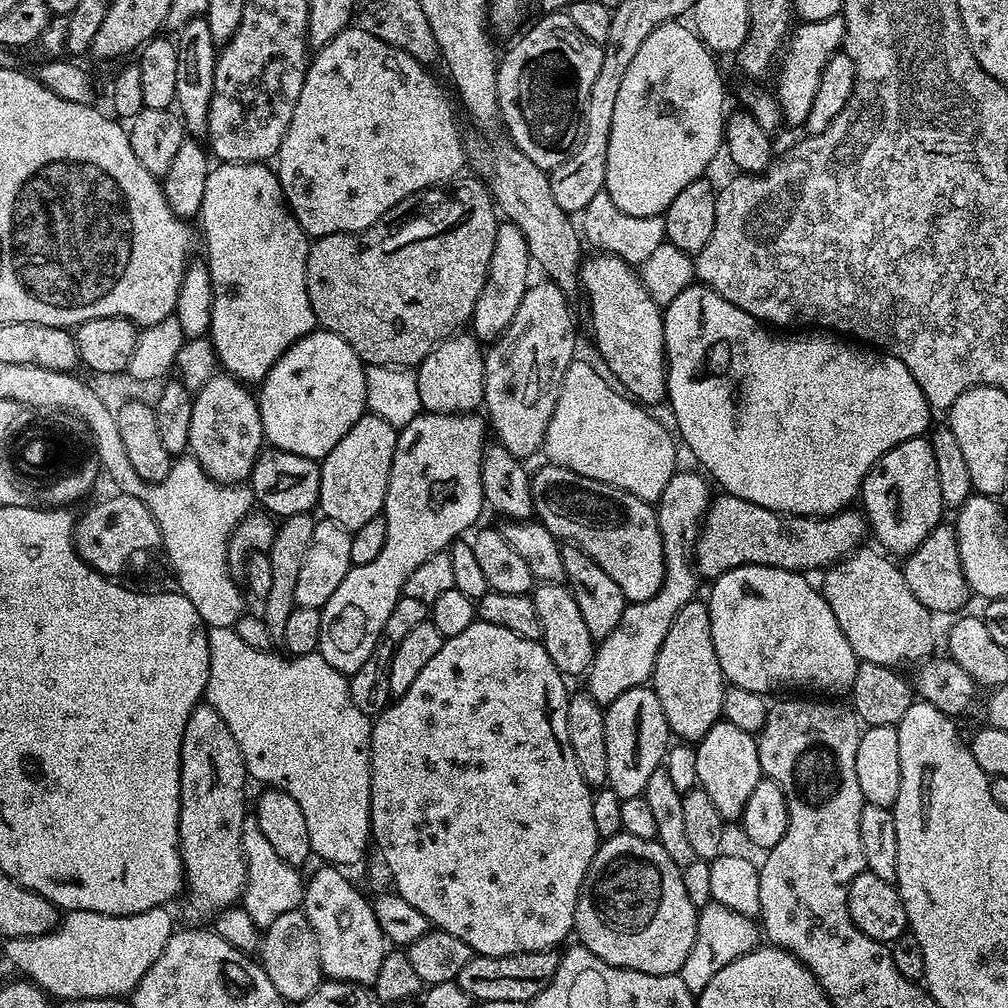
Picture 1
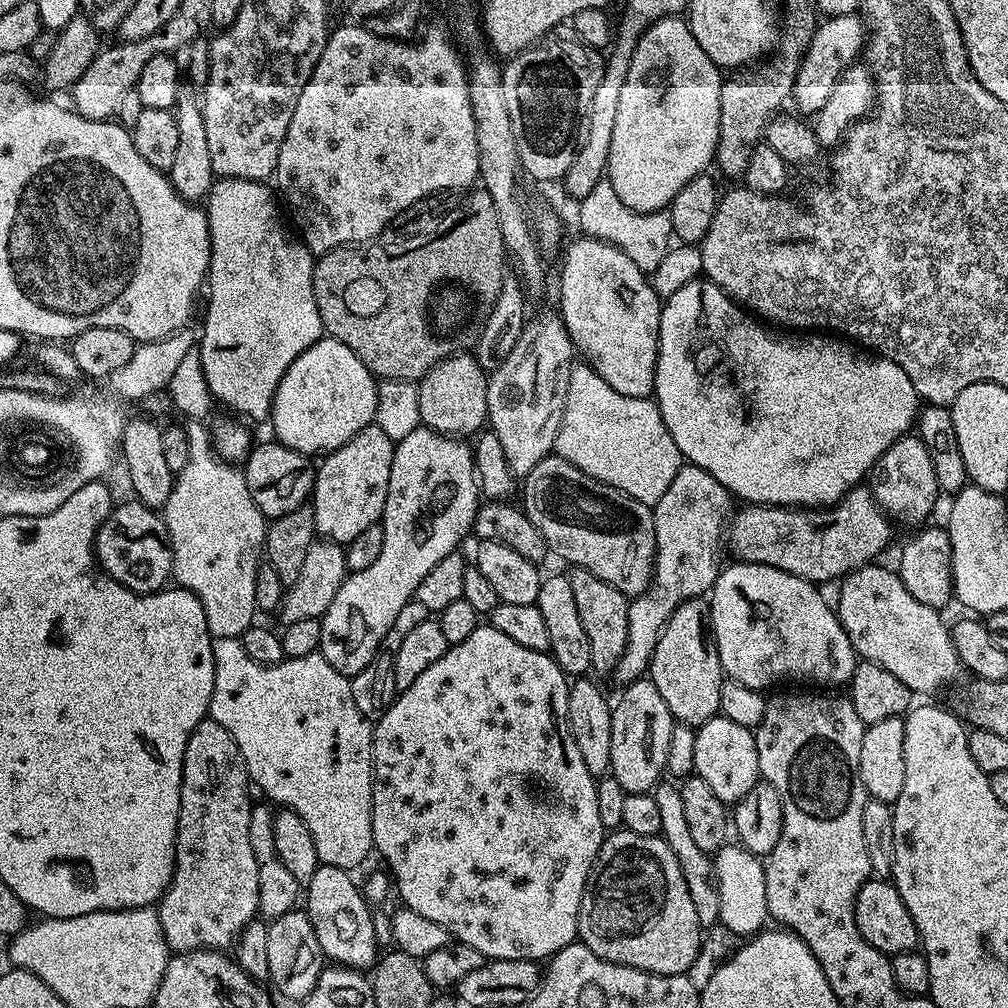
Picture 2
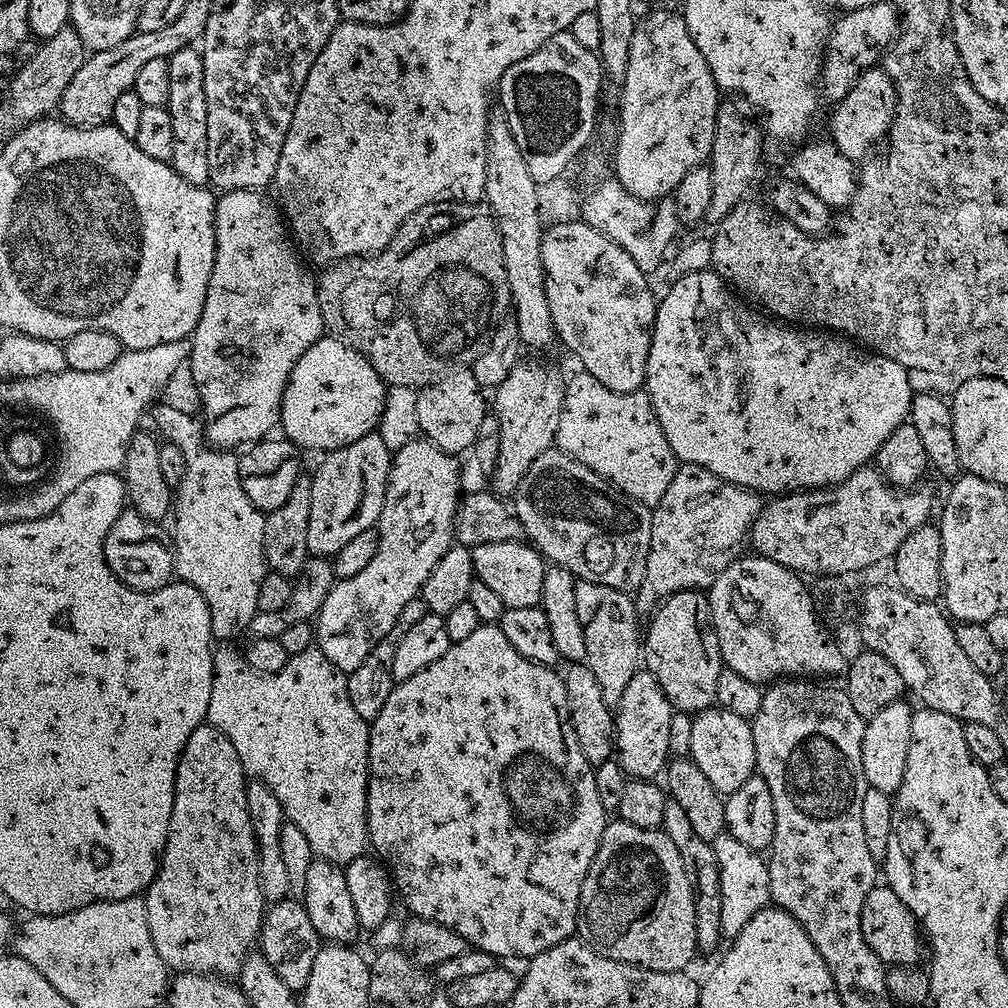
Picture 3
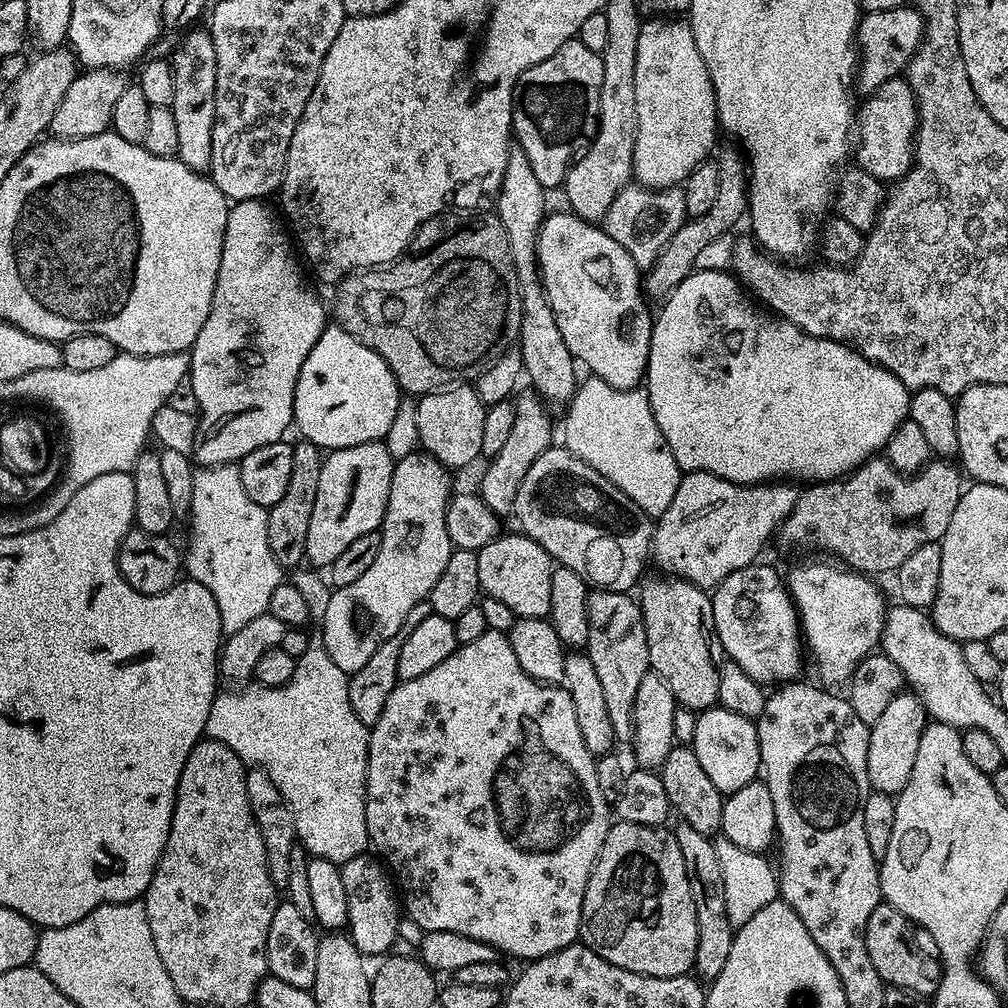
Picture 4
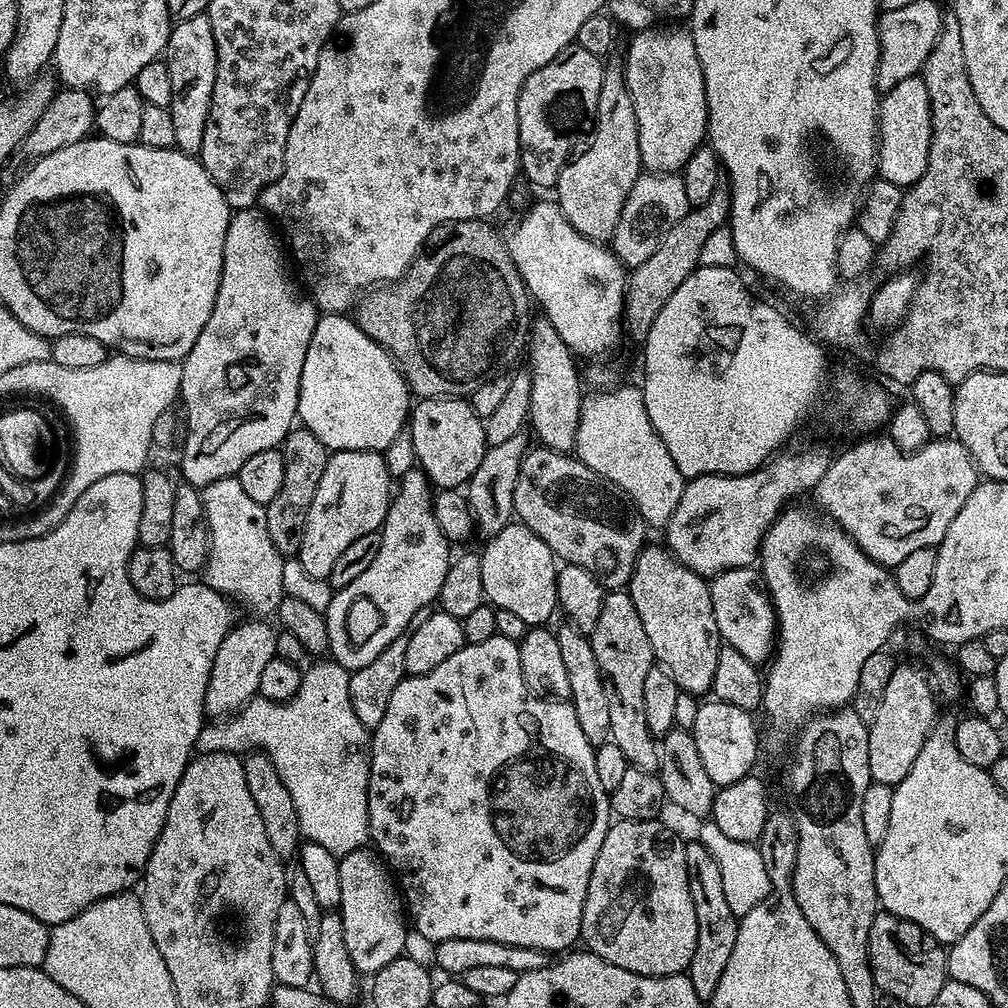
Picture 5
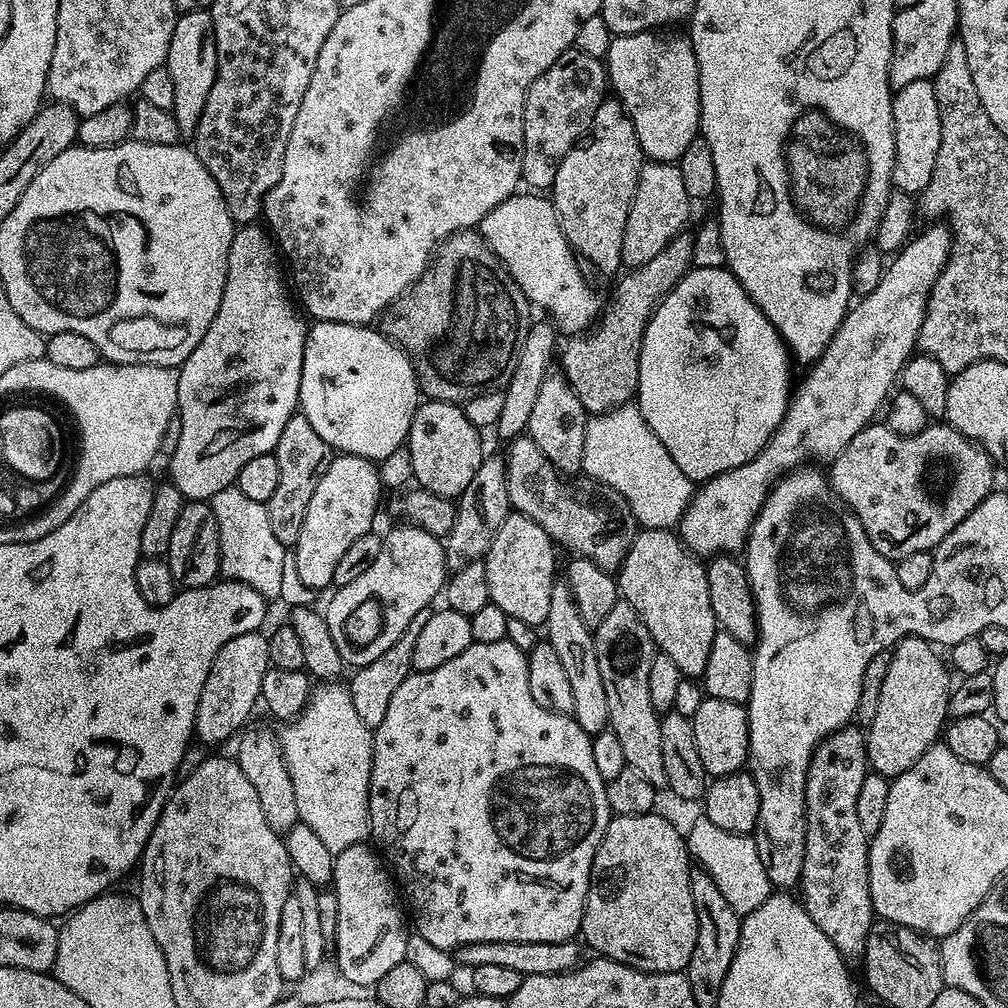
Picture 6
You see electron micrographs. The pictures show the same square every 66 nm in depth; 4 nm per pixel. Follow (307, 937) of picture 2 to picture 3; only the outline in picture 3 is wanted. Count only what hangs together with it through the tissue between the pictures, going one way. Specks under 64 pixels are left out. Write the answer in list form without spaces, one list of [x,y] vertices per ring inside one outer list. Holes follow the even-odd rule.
[[[296,898],[277,900],[265,911],[264,922],[258,937],[259,951],[263,952],[266,962],[274,966],[274,974],[290,986],[297,994],[303,993],[306,982],[310,982],[310,969],[314,967],[314,958],[321,946],[321,939],[310,922],[310,914],[303,903]]]

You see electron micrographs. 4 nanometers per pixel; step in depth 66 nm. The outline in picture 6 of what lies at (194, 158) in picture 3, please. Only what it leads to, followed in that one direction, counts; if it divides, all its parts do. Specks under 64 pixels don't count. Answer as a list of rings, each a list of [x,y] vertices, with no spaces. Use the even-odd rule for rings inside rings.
[[[211,11],[182,12],[177,15],[174,34],[170,38],[166,66],[170,70],[170,79],[174,82],[172,113],[178,122],[180,135],[184,138],[195,137],[198,118],[202,118],[202,109],[206,107],[210,86],[214,86],[218,66],[216,35]]]

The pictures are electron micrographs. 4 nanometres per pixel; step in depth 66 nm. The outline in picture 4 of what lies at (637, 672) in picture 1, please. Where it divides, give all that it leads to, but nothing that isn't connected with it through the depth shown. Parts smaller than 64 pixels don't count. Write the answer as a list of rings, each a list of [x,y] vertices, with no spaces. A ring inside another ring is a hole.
[[[685,472],[680,477],[678,488],[670,506],[655,521],[652,530],[651,559],[670,576],[689,580],[705,590],[722,583],[734,570],[757,563],[760,551],[768,538],[788,516],[798,495],[792,482],[765,482],[763,484],[735,484],[709,472]]]

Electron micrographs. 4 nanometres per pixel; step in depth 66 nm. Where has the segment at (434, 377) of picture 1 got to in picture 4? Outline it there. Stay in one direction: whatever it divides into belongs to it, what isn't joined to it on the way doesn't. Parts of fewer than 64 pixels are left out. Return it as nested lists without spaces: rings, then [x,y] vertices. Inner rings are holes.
[[[460,382],[455,386],[445,386],[438,392],[427,392],[415,401],[416,417],[418,418],[418,438],[420,448],[433,456],[443,468],[455,470],[472,464],[476,459],[481,459],[482,448],[482,426],[486,411],[486,405],[481,402],[476,393],[475,387],[468,382]]]

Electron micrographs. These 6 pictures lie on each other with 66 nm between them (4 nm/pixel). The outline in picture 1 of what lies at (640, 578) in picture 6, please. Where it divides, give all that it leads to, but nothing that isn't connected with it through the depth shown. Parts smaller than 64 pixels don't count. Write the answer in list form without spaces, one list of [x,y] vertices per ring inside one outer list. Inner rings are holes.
[[[703,599],[692,600],[674,618],[662,650],[658,650],[650,687],[662,702],[662,714],[666,714],[668,731],[684,742],[698,742],[716,724],[721,723],[724,710],[726,681],[722,666],[718,666],[718,654],[714,654],[714,642],[710,634],[710,614]]]

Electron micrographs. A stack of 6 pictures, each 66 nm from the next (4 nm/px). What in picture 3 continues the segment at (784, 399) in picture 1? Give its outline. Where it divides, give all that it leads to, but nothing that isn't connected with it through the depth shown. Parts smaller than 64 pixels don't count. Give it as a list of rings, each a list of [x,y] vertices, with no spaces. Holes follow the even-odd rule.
[[[715,270],[691,272],[688,276],[679,277],[675,283],[664,297],[659,297],[656,305],[656,321],[652,327],[650,354],[646,362],[646,395],[650,398],[654,414],[662,426],[662,434],[666,434],[666,442],[670,442],[670,450],[674,450],[680,464],[697,464],[710,470],[710,474],[718,474],[718,478],[726,482],[761,494],[787,494],[813,488],[831,488],[832,485],[841,484],[846,478],[850,478],[854,470],[865,467],[886,442],[886,438],[890,438],[890,434],[894,434],[894,430],[898,430],[898,426],[909,419],[908,411],[914,393],[906,370],[898,366],[898,362],[865,350],[839,335],[829,334],[824,330],[801,330],[761,314],[729,288]]]

